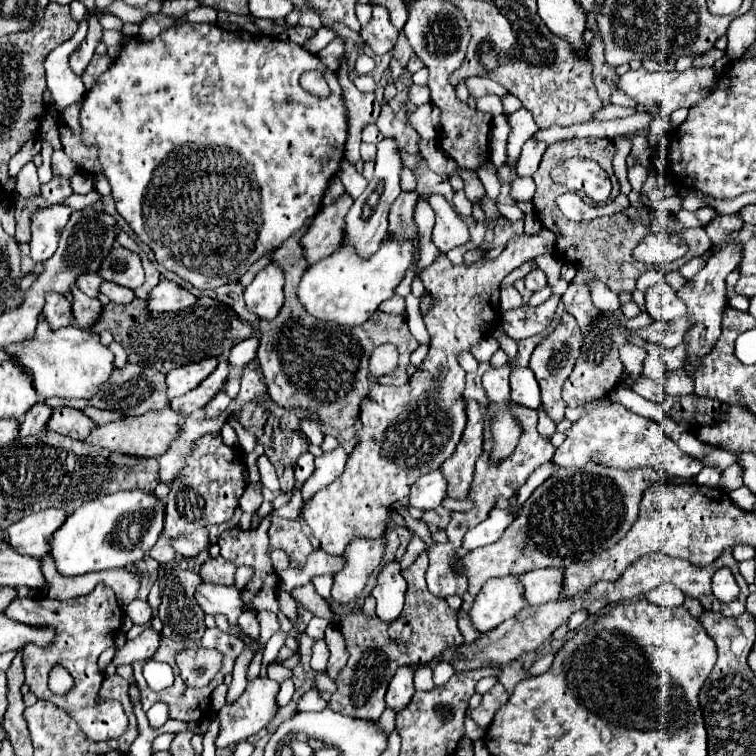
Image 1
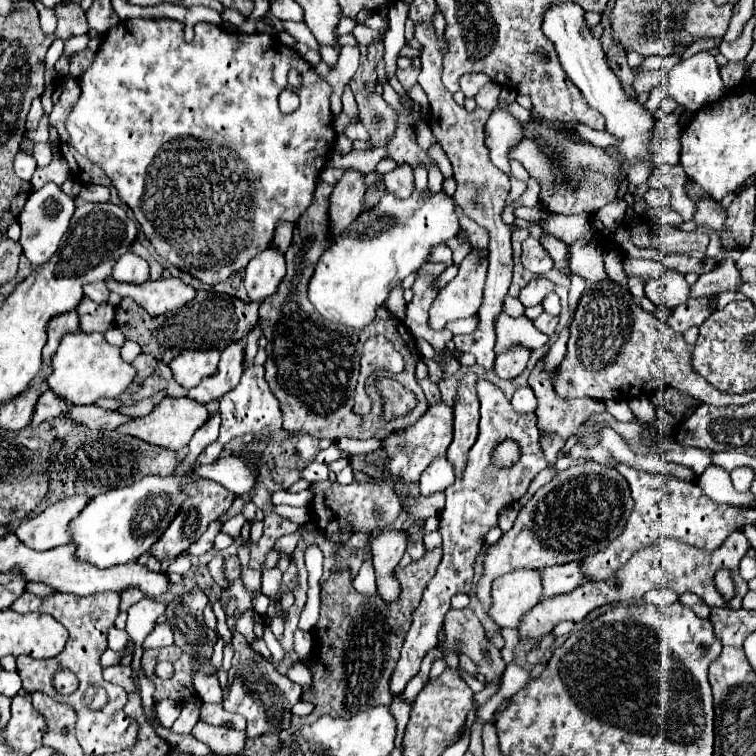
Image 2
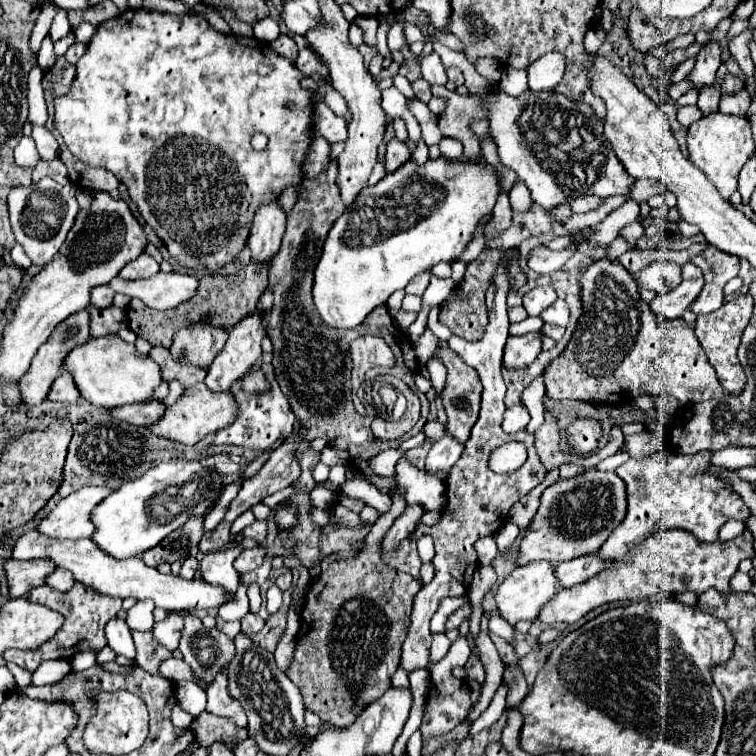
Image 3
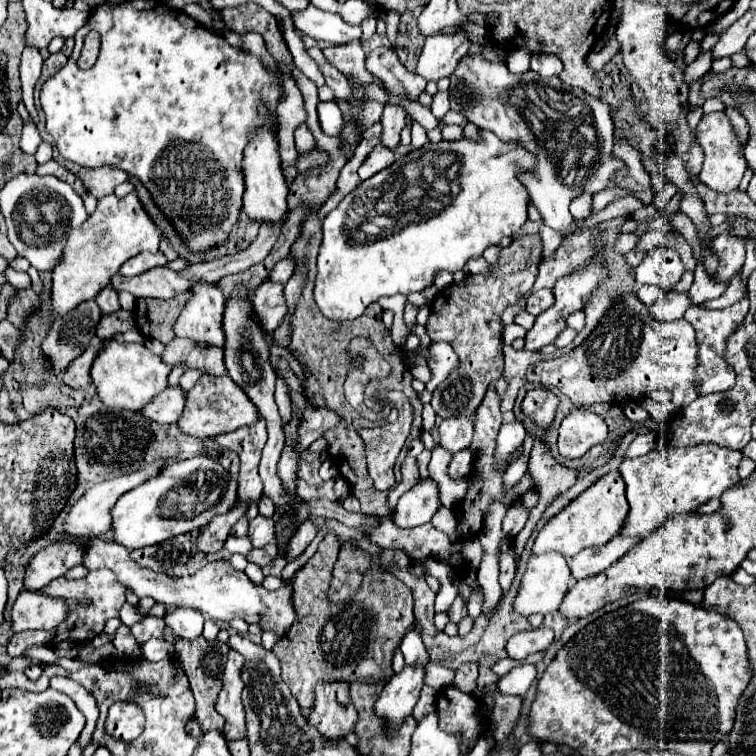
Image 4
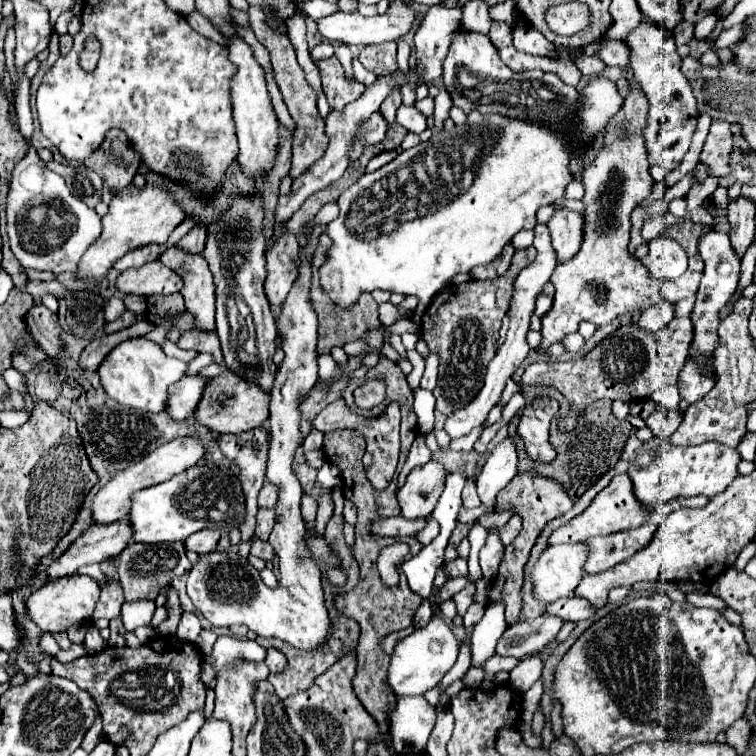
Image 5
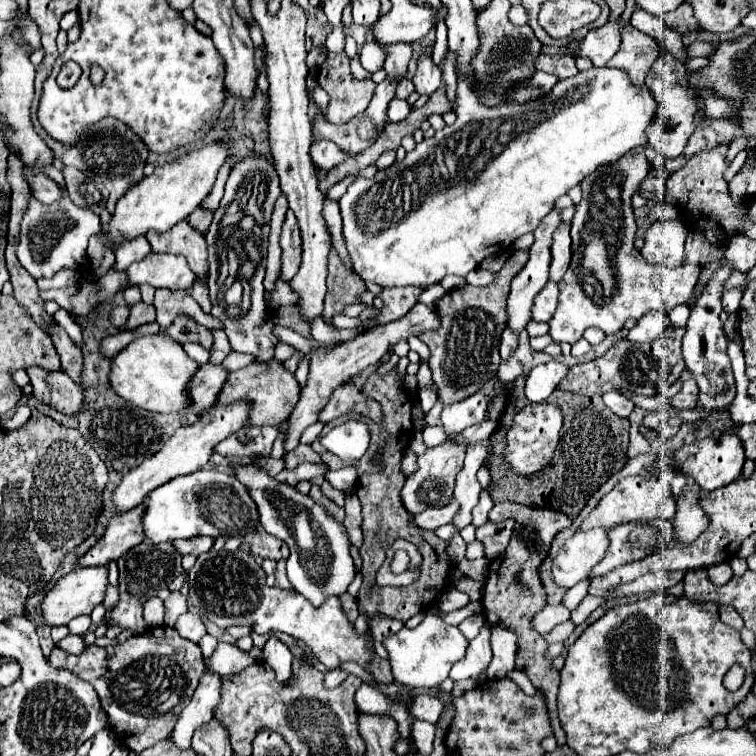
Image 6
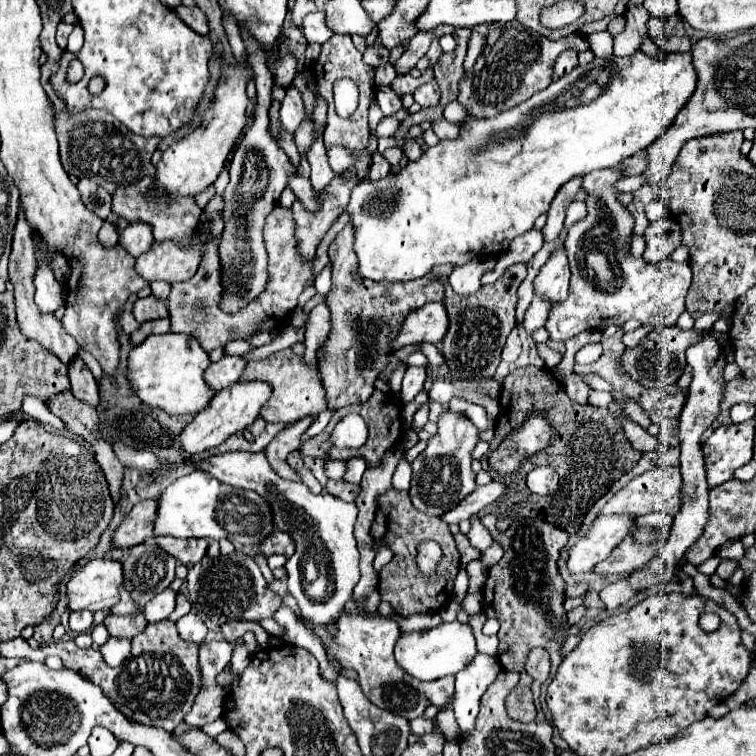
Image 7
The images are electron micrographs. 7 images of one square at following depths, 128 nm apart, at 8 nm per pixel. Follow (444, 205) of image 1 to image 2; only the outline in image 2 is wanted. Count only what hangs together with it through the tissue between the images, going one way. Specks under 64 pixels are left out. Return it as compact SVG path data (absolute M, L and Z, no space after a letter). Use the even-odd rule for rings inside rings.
M438 166L432 168L432 172L428 172L428 184L430 184L430 194L436 194L436 192L442 192L442 174L438 170ZM460 236L452 238L450 242L446 242L446 246L454 252L454 254L452 254L452 258L454 258L454 262L456 262L456 264L460 264L460 262L470 254L470 250L472 250L472 244L470 244L468 240L460 240Z

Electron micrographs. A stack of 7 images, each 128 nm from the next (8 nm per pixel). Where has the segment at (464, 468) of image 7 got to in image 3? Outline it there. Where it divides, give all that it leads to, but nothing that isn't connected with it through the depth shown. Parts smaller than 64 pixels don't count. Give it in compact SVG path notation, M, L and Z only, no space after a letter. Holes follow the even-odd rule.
M406 506L404 514L392 524L392 528L382 538L380 550L382 552L396 552L400 542L406 540L414 532L414 528L416 528L416 524L418 524L422 514L424 514L424 510L420 506Z

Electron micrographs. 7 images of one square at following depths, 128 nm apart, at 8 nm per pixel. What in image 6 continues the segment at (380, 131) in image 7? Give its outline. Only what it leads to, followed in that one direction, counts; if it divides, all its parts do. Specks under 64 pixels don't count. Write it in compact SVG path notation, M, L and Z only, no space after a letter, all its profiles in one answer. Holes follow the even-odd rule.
M322 138L312 144L310 156L316 166L328 168L328 170L332 170L336 164L340 164L340 162L344 162L348 158L348 154L340 152L340 148L334 142L322 140Z

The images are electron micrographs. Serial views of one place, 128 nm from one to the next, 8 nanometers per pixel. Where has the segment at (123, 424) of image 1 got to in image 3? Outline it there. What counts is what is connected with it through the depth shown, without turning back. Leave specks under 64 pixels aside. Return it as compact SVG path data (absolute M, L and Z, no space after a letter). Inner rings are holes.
M200 382L192 388L186 388L182 396L164 410L162 418L148 426L148 430L172 442L194 446L204 436L224 428L224 424L230 424L232 416L236 416L236 402L232 400L232 392L208 392L208 388L204 388L204 384Z

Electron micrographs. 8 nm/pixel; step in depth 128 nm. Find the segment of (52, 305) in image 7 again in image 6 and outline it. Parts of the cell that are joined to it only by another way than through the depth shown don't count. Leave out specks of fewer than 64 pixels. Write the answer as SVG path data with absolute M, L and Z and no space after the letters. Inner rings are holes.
M64 190L62 198L52 204L42 204L34 196L28 200L28 208L20 222L20 242L16 248L18 262L38 280L38 278L52 278L58 270L70 268L81 270L88 268L86 246L92 234L100 232L100 218L98 214L78 208L68 192Z

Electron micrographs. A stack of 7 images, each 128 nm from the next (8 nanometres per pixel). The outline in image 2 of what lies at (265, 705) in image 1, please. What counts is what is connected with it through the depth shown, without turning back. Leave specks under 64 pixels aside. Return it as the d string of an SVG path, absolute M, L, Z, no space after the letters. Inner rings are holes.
M232 630L232 644L234 644L234 660L232 668L228 672L228 692L224 694L224 710L228 712L240 712L246 718L246 736L258 738L262 734L278 734L282 728L288 728L292 706L300 700L302 688L282 676L268 660L264 660L260 654L248 648L246 638ZM260 698L268 698L268 710Z

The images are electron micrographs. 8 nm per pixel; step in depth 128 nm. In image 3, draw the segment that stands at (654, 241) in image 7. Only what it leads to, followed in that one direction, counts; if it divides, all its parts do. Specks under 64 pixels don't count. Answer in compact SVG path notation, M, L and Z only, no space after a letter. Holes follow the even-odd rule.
M656 260L642 270L640 282L644 284L644 288L662 296L662 294L668 294L672 288L676 288L682 282L682 272L676 262L658 262Z

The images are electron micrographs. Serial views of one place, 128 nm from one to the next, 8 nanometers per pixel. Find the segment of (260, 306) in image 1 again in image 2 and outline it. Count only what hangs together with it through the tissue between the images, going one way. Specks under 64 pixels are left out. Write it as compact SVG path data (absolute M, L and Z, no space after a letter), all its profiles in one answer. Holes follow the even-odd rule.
M272 246L264 250L260 256L252 258L246 266L244 286L248 292L248 298L254 302L262 302L268 296L272 296L278 290L278 284L282 282L286 274L284 254L276 252Z

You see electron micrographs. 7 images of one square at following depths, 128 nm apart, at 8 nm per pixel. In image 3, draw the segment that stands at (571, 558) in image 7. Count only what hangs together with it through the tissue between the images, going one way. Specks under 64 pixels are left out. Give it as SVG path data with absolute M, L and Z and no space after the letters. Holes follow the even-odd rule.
M532 562L520 568L514 568L504 582L500 582L498 590L496 590L496 606L500 610L500 616L516 626L516 622L520 620L536 620L536 612L540 612L542 604L546 604L554 594L556 594L556 574L552 572L552 564L550 562Z

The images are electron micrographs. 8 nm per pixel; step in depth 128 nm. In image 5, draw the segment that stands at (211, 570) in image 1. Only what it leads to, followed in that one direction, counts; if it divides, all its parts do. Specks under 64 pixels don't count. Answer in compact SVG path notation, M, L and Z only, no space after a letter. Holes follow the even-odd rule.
M252 540L252 550L250 550L250 554L252 556L258 556L258 558L262 558L262 560L266 560L266 562L270 562L276 554L274 554L274 548L268 544L268 542L262 542L262 540Z

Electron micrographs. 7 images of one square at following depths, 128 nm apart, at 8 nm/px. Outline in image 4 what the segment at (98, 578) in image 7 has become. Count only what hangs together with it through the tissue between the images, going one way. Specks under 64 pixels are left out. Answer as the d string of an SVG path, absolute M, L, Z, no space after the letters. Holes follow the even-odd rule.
M20 592L12 608L12 632L52 630L68 612L64 600L52 600L42 592Z

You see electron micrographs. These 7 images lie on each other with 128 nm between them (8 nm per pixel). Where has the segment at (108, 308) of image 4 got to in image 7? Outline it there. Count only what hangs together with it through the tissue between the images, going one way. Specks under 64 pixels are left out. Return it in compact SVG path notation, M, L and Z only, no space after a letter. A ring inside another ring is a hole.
M124 310L124 312L120 312L120 316L118 316L118 322L120 322L120 326L122 326L122 330L126 332L126 334L130 334L130 332L134 332L140 324L134 320L134 316L132 316L132 312L128 312L128 310Z

